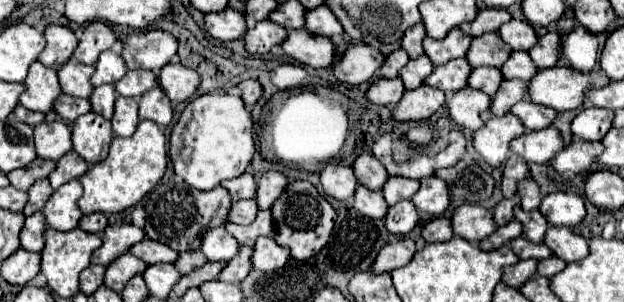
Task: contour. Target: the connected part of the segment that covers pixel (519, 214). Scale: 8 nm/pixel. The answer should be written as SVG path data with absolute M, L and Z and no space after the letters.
M516 206L514 208L514 218L518 222L522 222L522 226L524 226L524 238L528 238L530 242L536 242L536 244L540 244L544 240L544 232L548 228L548 222L544 220L544 216L538 210L528 214L520 206Z

